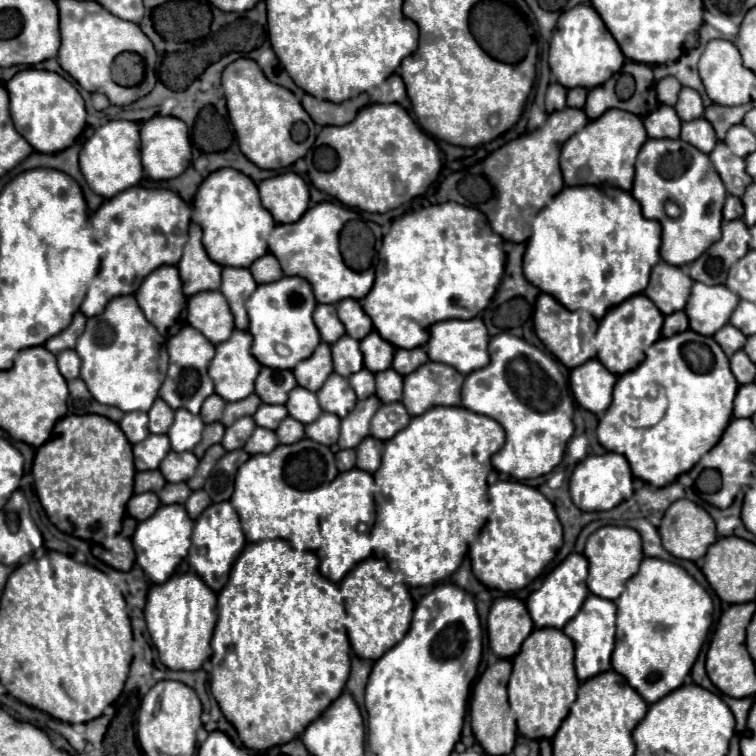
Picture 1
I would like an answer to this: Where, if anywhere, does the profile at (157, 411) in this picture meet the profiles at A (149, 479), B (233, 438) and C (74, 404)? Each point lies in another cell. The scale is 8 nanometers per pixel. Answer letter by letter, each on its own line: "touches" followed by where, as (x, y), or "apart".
A: apart
B: apart
C: apart

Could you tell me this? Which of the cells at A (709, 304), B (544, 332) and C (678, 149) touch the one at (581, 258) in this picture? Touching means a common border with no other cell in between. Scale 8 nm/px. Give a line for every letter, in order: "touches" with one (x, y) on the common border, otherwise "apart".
A: apart
B: touches (560, 303)
C: touches (651, 219)

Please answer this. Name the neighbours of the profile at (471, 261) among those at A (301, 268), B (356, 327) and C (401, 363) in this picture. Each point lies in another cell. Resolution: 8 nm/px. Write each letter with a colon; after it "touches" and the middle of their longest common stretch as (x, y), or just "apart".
A: touches (365, 296)
B: touches (366, 313)
C: touches (408, 348)

